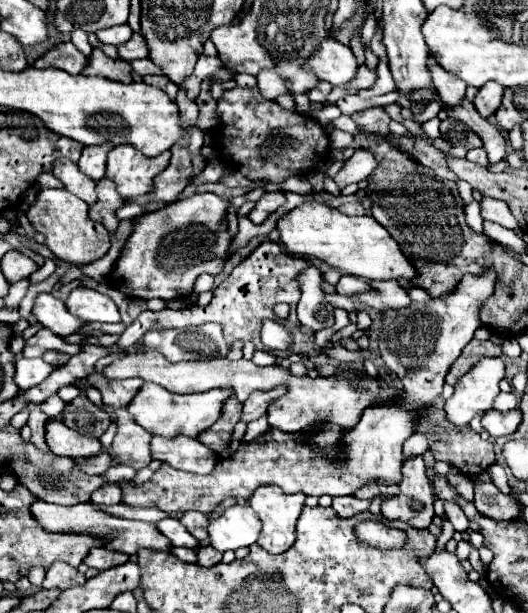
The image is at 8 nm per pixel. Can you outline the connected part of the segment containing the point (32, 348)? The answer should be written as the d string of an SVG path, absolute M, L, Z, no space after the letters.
M40 328L30 340L26 340L26 346L24 346L22 354L26 358L40 358L48 350L60 350L60 352L66 352L66 354L78 354L83 349L85 343L98 345L96 337L85 337L85 334L83 334L80 344L68 344L64 338L56 336L54 332L46 330L46 328Z

